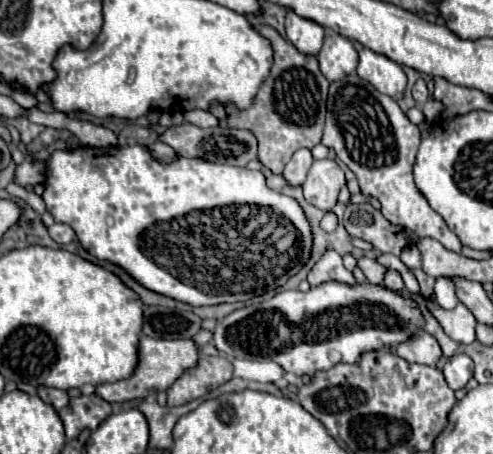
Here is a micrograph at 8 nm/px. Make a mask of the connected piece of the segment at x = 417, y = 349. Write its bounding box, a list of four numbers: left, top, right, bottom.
[394,331,442,365]

